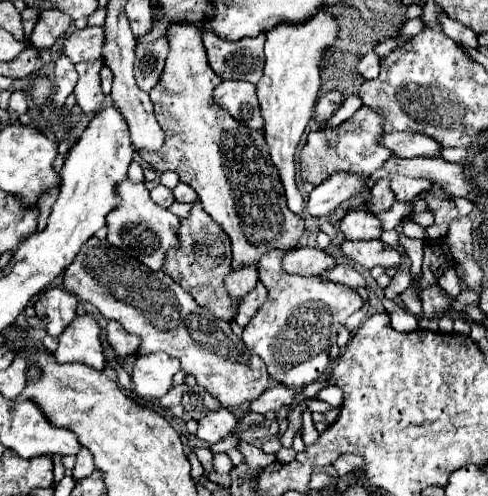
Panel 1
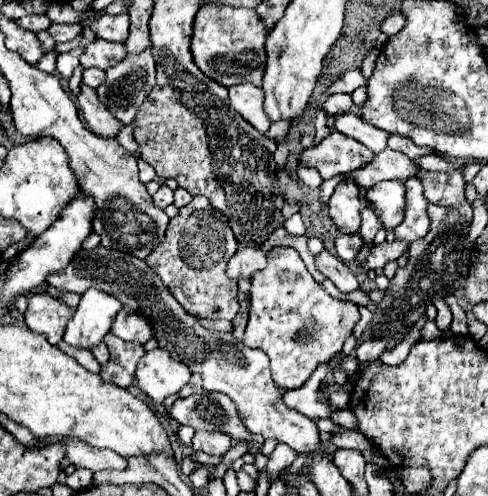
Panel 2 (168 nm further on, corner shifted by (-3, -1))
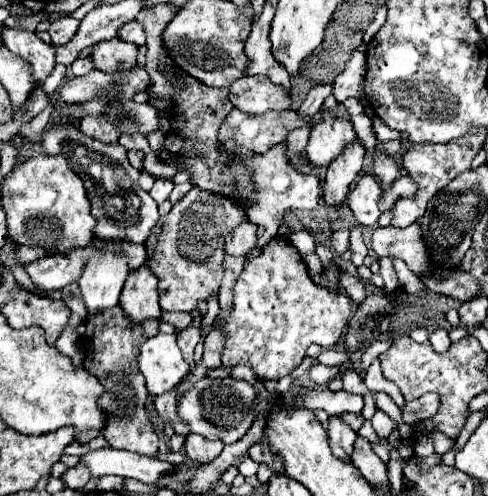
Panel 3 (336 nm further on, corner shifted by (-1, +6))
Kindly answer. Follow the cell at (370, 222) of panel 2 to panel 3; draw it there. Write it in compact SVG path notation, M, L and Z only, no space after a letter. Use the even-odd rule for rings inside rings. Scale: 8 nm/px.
M354 227L350 233L350 253L352 253L352 263L356 267L360 267L364 257L368 255L368 249L366 249L364 239L362 239L362 231L358 227Z

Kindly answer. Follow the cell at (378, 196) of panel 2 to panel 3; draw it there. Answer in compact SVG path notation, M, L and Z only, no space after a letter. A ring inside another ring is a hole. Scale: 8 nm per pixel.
M364 175L356 187L348 193L348 207L354 213L354 219L362 227L376 227L378 217L382 215L378 209L378 199L382 189L372 175Z

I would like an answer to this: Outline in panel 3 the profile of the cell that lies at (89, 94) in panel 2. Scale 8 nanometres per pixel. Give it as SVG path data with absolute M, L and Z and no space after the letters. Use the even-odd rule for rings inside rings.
M84 117L80 123L80 131L102 143L116 143L120 137L114 125L110 125L104 117Z

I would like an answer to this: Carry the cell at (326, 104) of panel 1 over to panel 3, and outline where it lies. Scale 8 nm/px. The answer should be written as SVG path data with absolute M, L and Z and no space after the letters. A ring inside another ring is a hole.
M358 45L352 53L352 59L346 63L346 69L336 77L332 95L338 103L348 97L356 97L362 103L368 103L364 93L364 73L366 73L366 47Z

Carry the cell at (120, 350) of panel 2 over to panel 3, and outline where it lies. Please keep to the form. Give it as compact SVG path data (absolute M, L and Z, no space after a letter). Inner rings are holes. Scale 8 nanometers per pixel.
M120 305L106 309L102 313L88 315L86 319L86 333L92 333L84 339L84 363L82 367L94 375L102 387L104 393L98 397L98 407L108 415L102 437L110 443L114 449L128 449L144 455L156 457L158 453L158 437L152 429L152 423L146 415L146 401L148 401L148 389L144 383L142 373L138 371L138 351L140 345L158 335L158 319L146 319L140 325L134 325L122 311Z

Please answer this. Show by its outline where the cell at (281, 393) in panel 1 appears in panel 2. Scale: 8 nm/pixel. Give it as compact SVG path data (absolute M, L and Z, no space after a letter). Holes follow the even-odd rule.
M328 362L320 364L320 368L316 368L314 376L308 380L308 384L304 384L304 388L286 390L284 392L284 404L296 412L302 412L310 420L328 418L332 404L324 398L324 394L318 388L326 374L328 374Z

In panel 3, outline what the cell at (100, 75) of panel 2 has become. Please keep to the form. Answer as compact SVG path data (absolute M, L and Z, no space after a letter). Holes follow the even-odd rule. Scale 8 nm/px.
M86 57L86 59L76 59L76 61L72 63L72 73L74 73L74 75L86 75L86 73L90 73L92 69L94 69L94 63L92 63L90 57Z

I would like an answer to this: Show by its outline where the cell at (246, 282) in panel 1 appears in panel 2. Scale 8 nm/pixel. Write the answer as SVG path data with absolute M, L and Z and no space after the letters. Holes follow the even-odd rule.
M238 248L232 260L228 262L226 274L232 280L242 280L242 278L252 278L254 272L266 268L266 254L256 248Z

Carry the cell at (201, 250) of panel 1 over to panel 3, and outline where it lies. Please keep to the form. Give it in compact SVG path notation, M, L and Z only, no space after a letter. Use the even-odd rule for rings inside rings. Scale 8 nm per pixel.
M192 187L168 215L158 219L158 225L154 225L146 239L146 263L160 279L158 295L162 309L194 311L200 299L208 299L218 291L224 273L224 237L234 229L234 225L240 225L242 219L244 211L232 199L198 187Z

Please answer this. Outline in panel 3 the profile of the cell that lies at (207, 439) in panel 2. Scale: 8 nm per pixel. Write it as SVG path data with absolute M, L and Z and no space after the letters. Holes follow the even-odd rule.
M190 433L190 437L186 437L186 443L184 443L184 451L186 455L198 463L198 465L204 465L204 463L210 463L214 461L220 451L222 451L222 443L220 441L206 441L204 437L198 437L194 433Z

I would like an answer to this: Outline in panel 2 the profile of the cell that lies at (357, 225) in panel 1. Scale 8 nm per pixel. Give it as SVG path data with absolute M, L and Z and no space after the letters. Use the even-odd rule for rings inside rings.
M340 184L328 202L328 214L336 222L342 234L358 234L360 232L360 190L356 184Z

